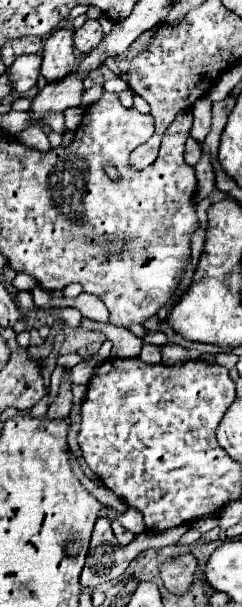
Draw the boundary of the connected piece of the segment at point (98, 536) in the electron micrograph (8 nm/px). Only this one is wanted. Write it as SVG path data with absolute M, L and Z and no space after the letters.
M99 518L91 536L91 546L87 552L87 562L81 572L81 586L95 588L103 582L119 580L131 560L141 552L141 544L135 540L129 546L119 546L113 536L111 522Z

